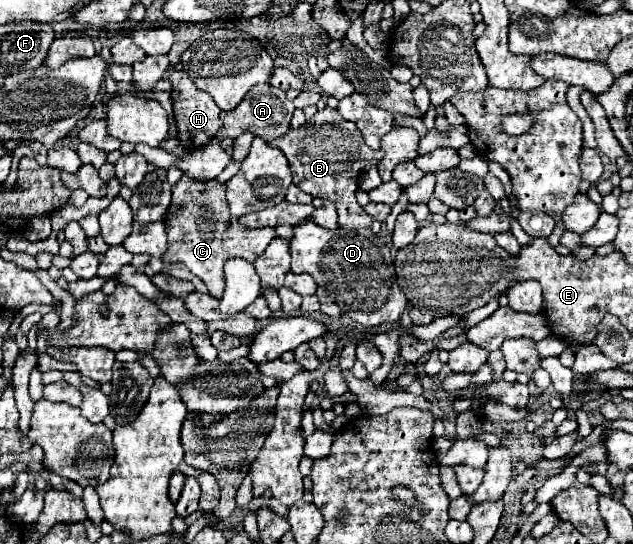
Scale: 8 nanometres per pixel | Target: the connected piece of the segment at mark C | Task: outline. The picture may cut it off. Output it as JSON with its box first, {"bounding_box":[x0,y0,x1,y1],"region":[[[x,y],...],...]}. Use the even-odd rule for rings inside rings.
{"bounding_box":[163,175,275,297],"region":[[[183,175],[173,187],[173,199],[169,211],[163,219],[167,229],[167,251],[163,253],[163,265],[185,265],[191,273],[195,273],[207,287],[213,297],[221,297],[223,293],[223,263],[231,257],[241,257],[247,261],[255,261],[263,249],[275,237],[271,227],[247,229],[239,223],[237,217],[231,215],[227,199],[225,199],[225,183],[217,179],[197,181],[189,175]]]}

